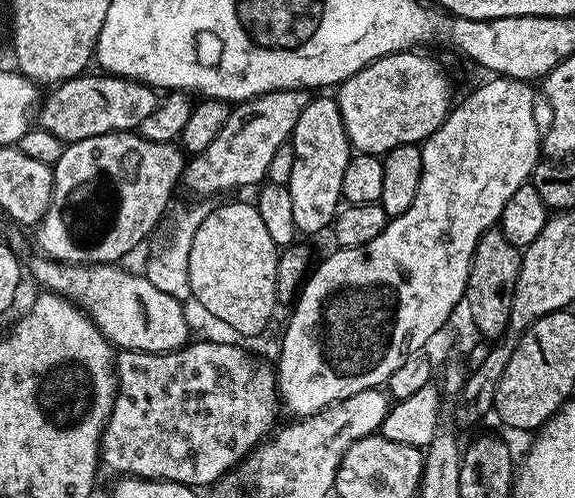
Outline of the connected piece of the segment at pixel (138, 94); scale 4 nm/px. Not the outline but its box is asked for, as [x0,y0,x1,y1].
[38,73,158,145]

